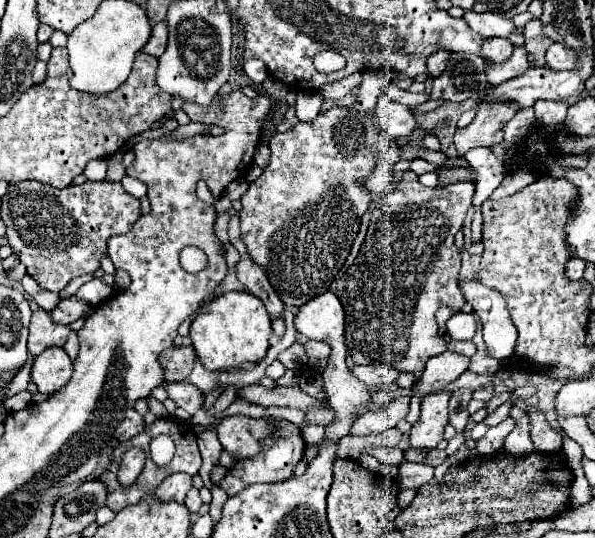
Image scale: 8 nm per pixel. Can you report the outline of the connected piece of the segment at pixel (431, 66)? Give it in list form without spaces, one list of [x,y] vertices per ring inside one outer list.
[[[441,49],[441,51],[435,51],[435,53],[431,53],[429,57],[427,57],[427,69],[429,69],[429,73],[435,77],[435,75],[441,75],[443,73],[443,67],[447,65],[447,59],[449,59],[449,51],[445,51],[445,49]]]

